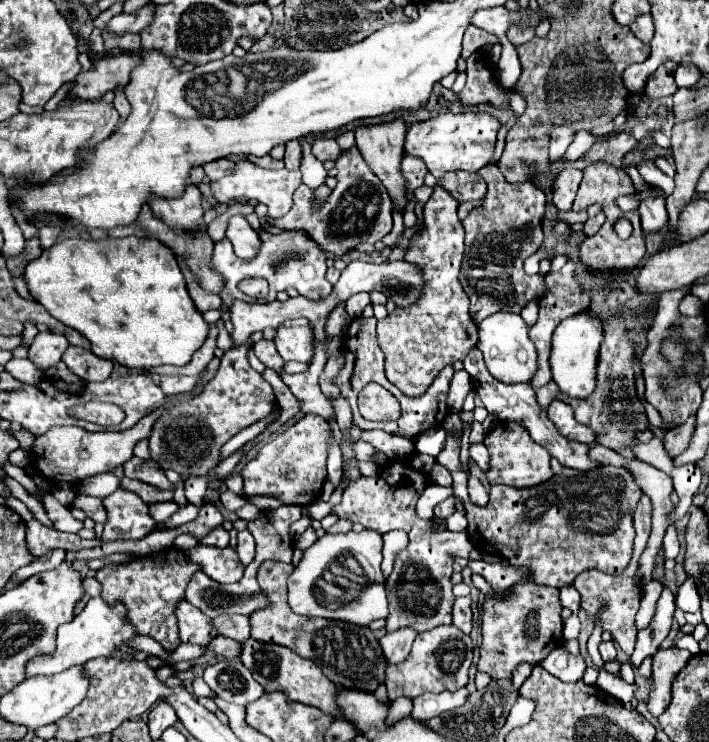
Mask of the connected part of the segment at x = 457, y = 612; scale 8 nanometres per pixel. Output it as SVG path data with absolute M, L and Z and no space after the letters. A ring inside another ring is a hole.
M465 596L465 598L455 598L455 604L453 604L453 624L469 634L471 632L471 598Z

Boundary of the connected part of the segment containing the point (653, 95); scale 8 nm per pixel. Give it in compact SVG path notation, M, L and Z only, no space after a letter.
M659 66L647 80L645 84L645 96L649 100L657 100L663 96L671 96L673 92L677 92L675 80L671 74L667 74L667 70L663 66Z

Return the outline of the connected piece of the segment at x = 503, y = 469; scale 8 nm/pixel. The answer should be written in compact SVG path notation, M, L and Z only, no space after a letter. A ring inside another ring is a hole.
M509 422L497 424L497 428L493 428L493 432L485 436L485 446L491 458L489 470L485 472L489 484L509 484L515 488L527 488L533 484L541 484L541 480L553 476L549 468L551 456L537 442L533 442L529 432L525 432L525 428L519 424L509 424Z

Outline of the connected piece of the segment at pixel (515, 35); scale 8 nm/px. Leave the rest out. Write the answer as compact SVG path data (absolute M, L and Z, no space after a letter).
M511 28L509 30L509 42L513 42L513 46L521 46L523 42L527 42L529 38L535 36L535 30L523 30L523 28Z

